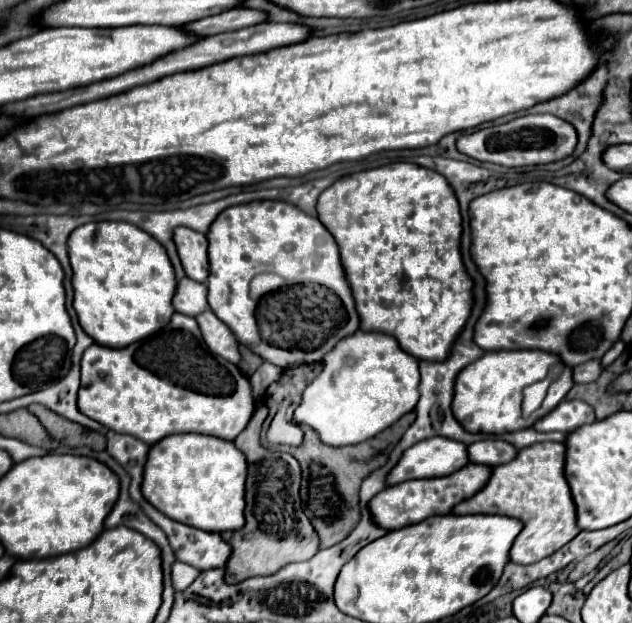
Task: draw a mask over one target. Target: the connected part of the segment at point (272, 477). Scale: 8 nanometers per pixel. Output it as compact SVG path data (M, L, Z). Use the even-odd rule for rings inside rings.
M250 420L244 434L234 440L234 444L246 454L250 468L246 480L246 526L236 532L222 532L222 538L232 546L232 556L226 564L228 584L238 584L254 576L276 574L282 566L310 560L320 550L314 526L310 520L304 520L306 514L300 500L302 468L294 466L294 458L268 452L260 446L262 424L264 420Z

